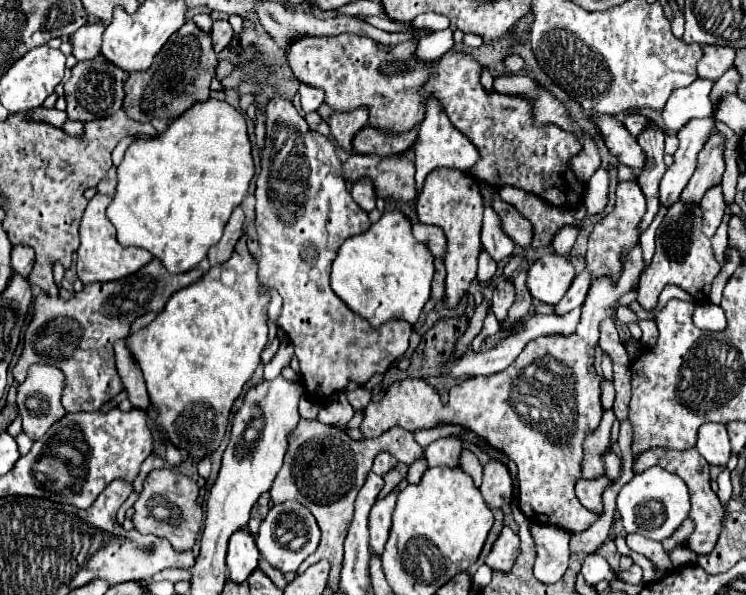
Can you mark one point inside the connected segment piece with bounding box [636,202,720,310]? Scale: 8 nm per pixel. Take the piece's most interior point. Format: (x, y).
(683, 257)

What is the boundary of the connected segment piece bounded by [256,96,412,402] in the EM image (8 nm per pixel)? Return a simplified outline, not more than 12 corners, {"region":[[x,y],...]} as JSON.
{"region":[[282,96],[256,180],[258,280],[306,394],[366,384],[412,326],[374,330],[330,266],[370,220],[336,144]]}

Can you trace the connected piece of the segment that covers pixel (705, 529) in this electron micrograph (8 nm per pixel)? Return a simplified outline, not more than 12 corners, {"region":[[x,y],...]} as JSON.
{"region":[[654,448],[634,472],[660,468],[690,490],[694,534],[686,548],[710,554],[722,530],[722,504],[710,488],[710,466],[696,448]]}

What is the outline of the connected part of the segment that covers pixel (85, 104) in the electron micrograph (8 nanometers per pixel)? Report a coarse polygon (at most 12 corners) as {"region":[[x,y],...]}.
{"region":[[102,56],[78,62],[64,84],[70,120],[122,108],[128,74]]}

